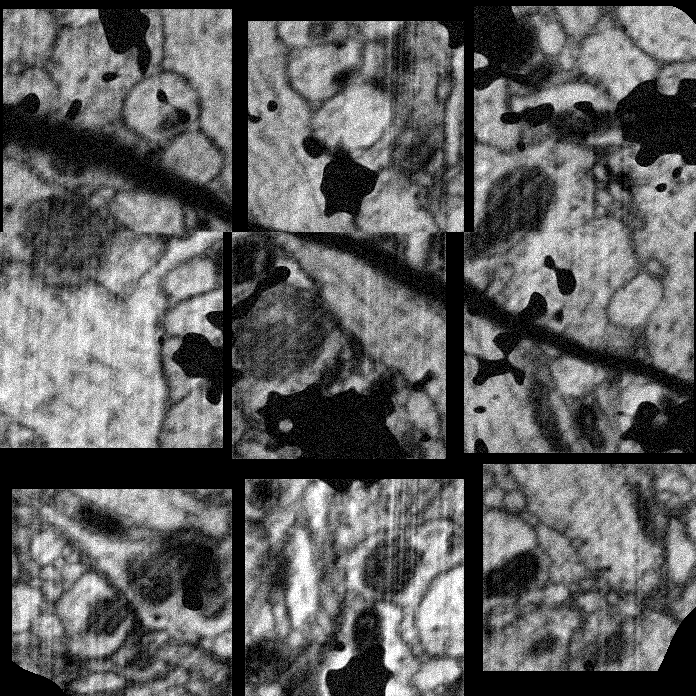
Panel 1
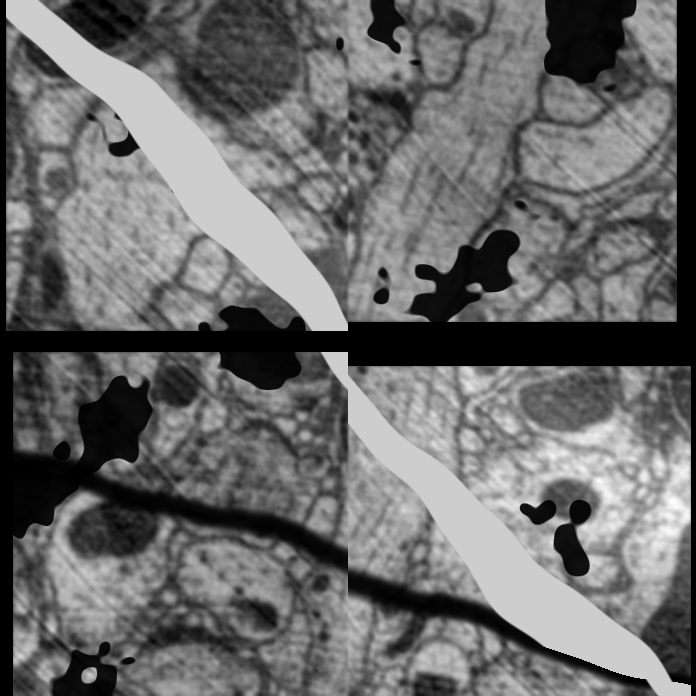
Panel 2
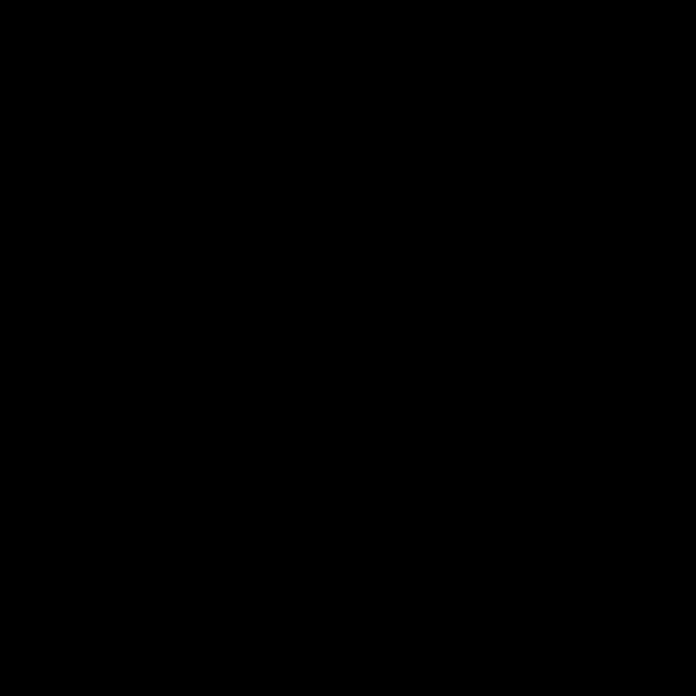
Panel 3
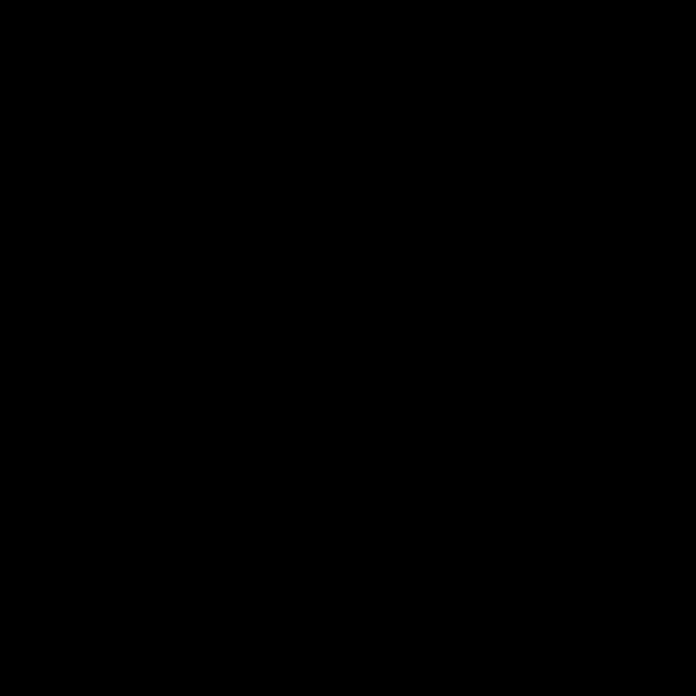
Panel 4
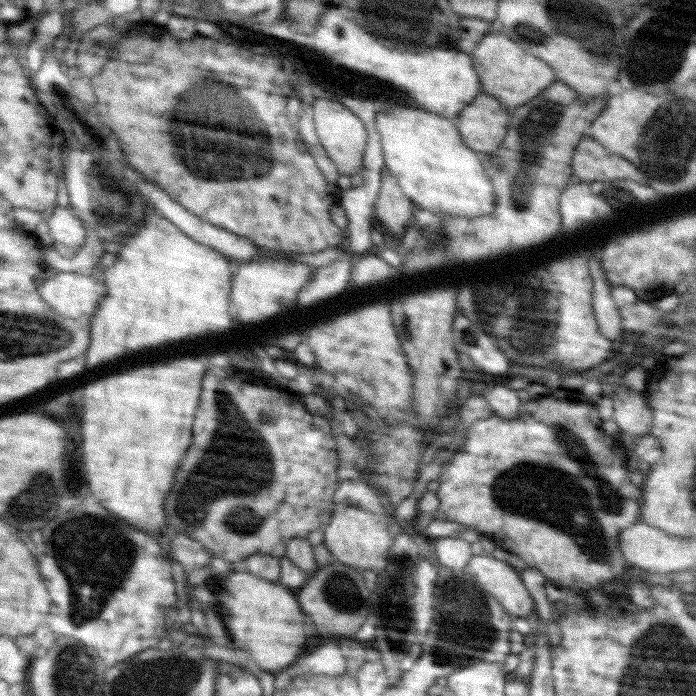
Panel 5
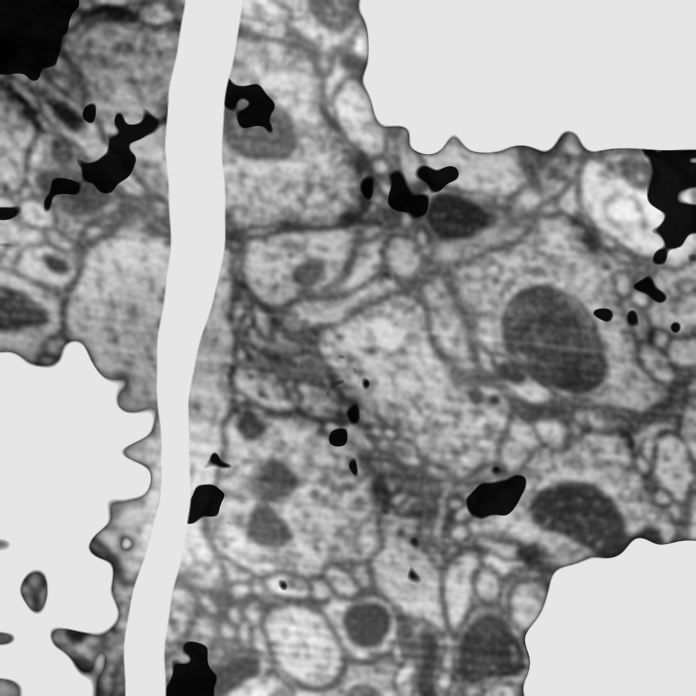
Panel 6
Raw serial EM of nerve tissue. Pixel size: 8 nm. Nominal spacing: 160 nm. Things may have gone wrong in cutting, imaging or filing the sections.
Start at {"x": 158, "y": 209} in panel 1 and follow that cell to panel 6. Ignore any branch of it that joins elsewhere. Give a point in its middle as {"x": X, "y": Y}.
{"x": 360, "y": 113}

